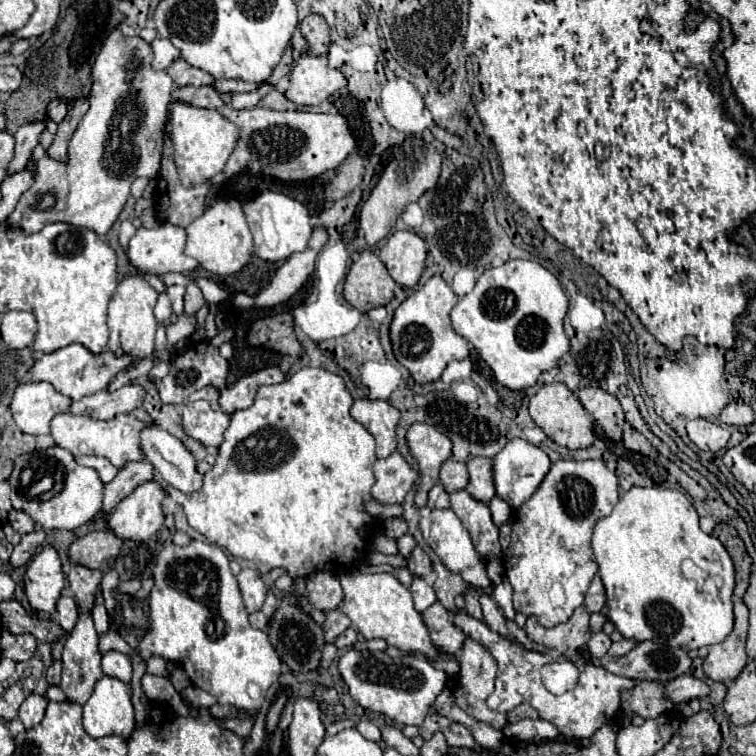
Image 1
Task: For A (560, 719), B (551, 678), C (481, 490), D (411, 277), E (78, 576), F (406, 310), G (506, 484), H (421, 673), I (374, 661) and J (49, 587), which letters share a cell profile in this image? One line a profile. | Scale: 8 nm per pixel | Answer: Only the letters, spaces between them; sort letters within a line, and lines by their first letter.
A
B
C
D
E
F
G
H I
J

